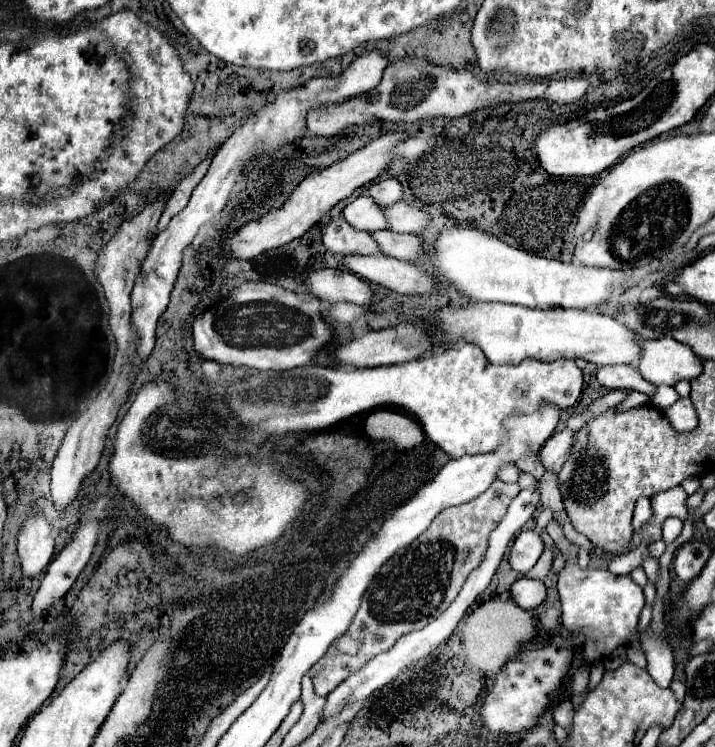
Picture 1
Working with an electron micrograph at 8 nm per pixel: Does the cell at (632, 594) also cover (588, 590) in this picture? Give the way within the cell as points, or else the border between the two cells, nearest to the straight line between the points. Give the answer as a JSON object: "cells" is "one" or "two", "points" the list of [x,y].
{"cells":"one","points":[[626,592]]}

